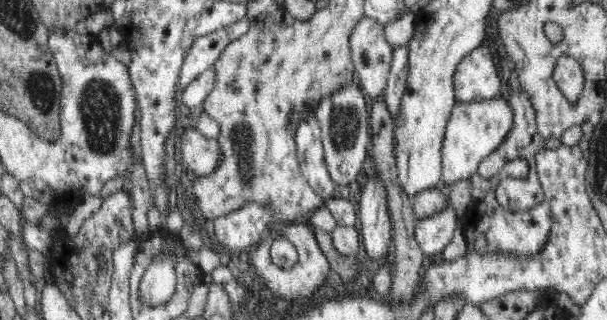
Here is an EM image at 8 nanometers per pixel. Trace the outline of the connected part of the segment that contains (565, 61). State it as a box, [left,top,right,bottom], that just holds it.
[554,56,584,102]

